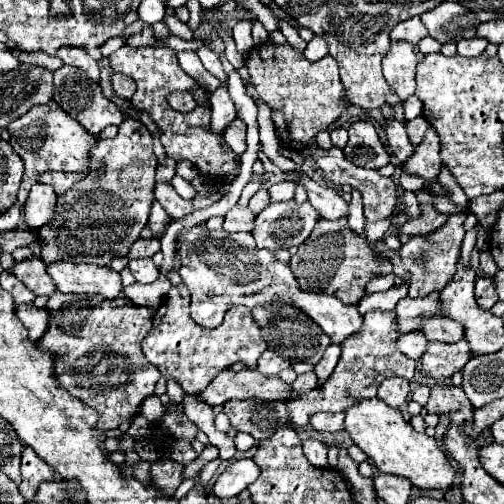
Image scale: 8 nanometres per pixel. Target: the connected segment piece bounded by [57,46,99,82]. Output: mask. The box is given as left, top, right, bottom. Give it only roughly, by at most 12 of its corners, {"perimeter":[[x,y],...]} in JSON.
{"perimeter":[[81,48],[57,50],[63,64],[81,68],[93,82],[99,82],[97,62]]}

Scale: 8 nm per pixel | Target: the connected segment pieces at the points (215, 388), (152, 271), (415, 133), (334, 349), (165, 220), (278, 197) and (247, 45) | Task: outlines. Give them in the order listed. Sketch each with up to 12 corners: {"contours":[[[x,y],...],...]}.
{"contours":[[[223,370],[199,394],[209,406],[231,398],[293,400],[293,388],[259,370]],[[151,258],[129,260],[137,282],[149,284],[159,278]],[[423,116],[407,122],[409,142],[421,144],[429,122]],[[341,346],[325,350],[321,362],[315,366],[319,386],[331,376],[339,362]],[[153,202],[149,228],[155,238],[161,238],[171,218]],[[291,178],[269,188],[271,202],[293,200],[295,182]],[[251,20],[233,26],[231,36],[239,52],[253,46]]]}

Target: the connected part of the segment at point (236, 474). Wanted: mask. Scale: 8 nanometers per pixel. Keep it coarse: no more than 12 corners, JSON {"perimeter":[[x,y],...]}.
{"perimeter":[[233,460],[213,486],[217,498],[235,498],[259,476],[253,460]]}

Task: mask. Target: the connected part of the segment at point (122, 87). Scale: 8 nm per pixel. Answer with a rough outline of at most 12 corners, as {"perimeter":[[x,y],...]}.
{"perimeter":[[115,72],[111,78],[117,96],[131,100],[135,84],[129,76]]}

